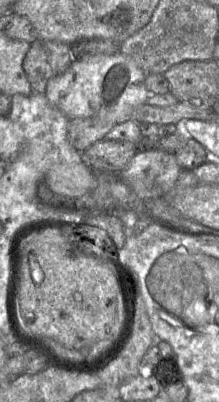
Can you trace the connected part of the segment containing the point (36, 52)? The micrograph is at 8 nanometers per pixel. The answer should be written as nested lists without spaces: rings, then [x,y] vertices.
[[[44,39],[30,43],[23,69],[33,93],[45,94],[49,79],[63,74],[74,60],[70,45],[65,43]]]

